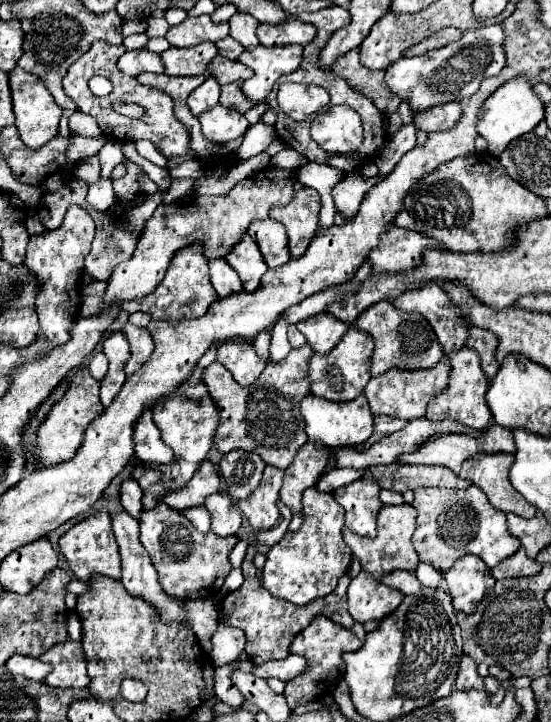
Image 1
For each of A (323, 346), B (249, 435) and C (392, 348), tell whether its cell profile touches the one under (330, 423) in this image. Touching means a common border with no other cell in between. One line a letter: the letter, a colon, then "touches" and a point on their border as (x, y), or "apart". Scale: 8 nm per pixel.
A: apart
B: touches (303, 416)
C: apart

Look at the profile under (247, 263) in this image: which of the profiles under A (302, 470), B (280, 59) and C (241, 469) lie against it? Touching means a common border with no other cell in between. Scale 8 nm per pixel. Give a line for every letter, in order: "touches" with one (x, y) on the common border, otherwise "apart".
A: apart
B: apart
C: apart

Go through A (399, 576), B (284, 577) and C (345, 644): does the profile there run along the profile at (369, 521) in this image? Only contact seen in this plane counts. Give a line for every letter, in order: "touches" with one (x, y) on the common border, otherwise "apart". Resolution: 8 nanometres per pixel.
A: apart
B: touches (341, 507)
C: apart

